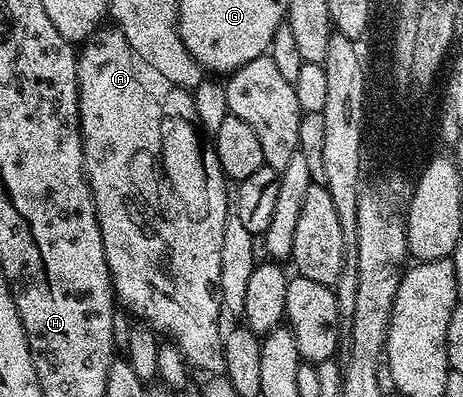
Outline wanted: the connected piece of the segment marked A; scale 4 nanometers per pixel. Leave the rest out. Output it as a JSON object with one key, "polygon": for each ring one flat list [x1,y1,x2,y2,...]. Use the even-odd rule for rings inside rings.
{"polygon":[[114,26,100,27,89,39,83,41,77,52,77,82,79,83,79,133,83,139,83,175,87,178,87,187,91,189,91,201,95,207,95,221,101,234,101,242,105,250,105,262,111,275,111,286,120,309,132,312,136,321,154,330,160,337,181,350,184,360,192,369,200,368,206,374,223,372,223,338,218,336,218,314,220,305,219,279,221,278,221,246,223,231,229,217,228,181,217,162,214,147,207,146,203,152,203,140,199,137,195,115,195,97,186,88,178,88,169,78,164,78,154,66,149,66,141,54,137,54,125,42,125,34,121,34]]}

